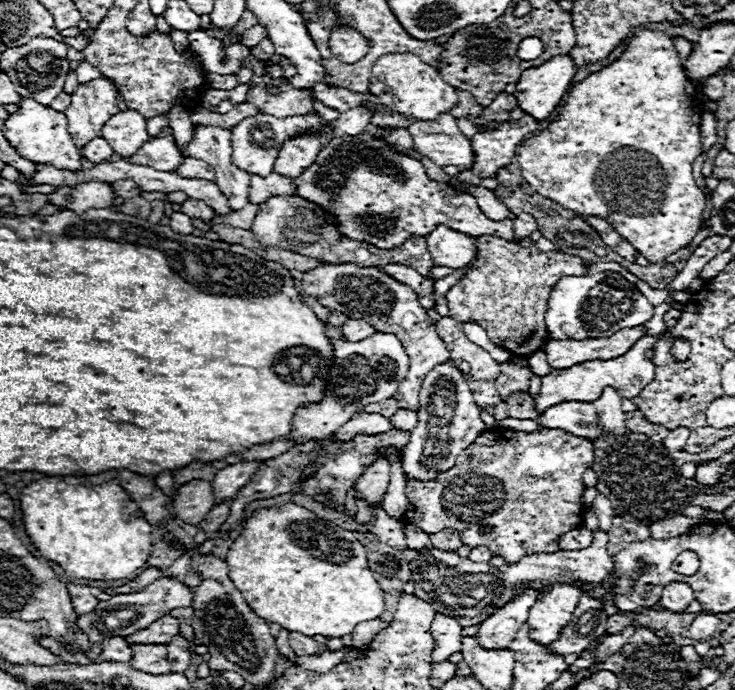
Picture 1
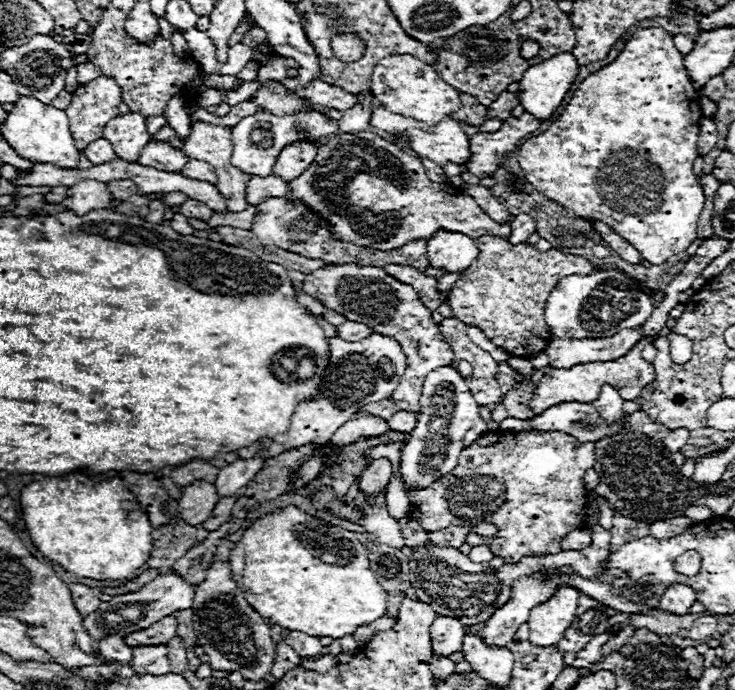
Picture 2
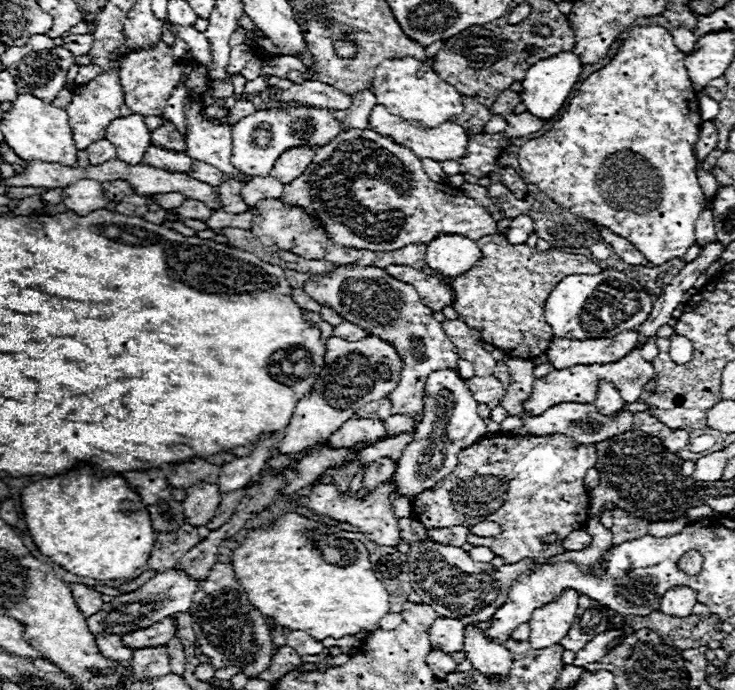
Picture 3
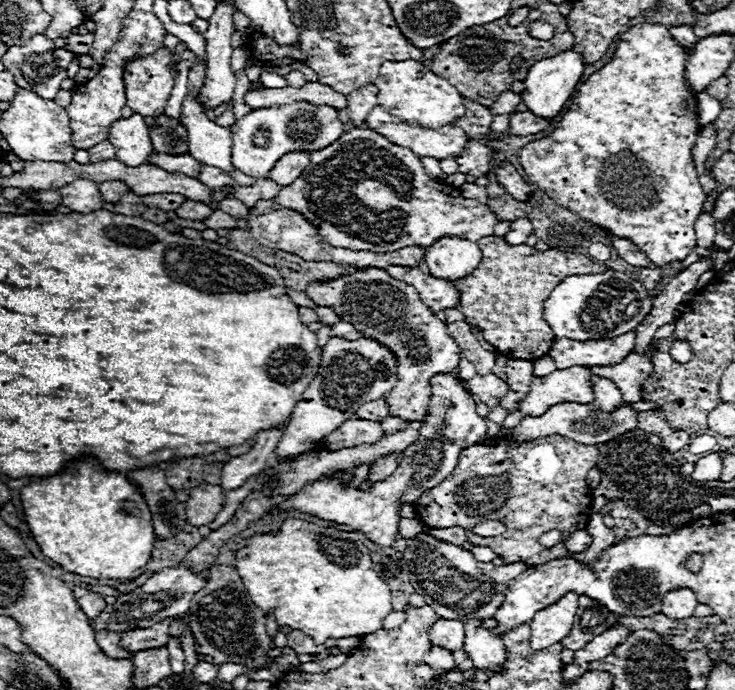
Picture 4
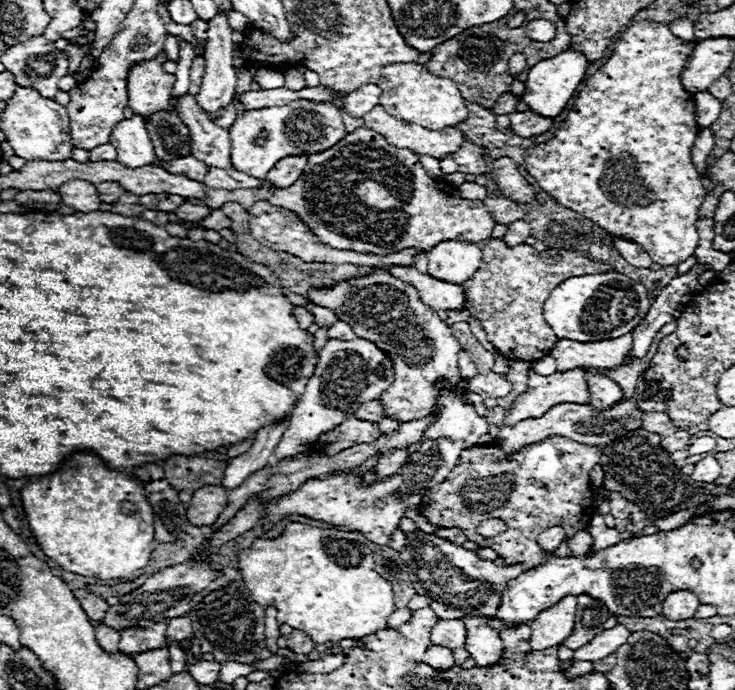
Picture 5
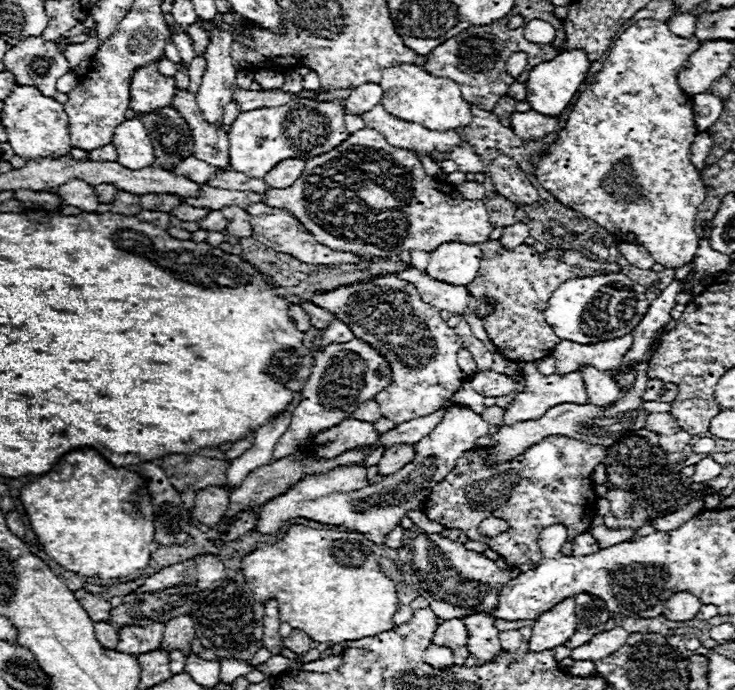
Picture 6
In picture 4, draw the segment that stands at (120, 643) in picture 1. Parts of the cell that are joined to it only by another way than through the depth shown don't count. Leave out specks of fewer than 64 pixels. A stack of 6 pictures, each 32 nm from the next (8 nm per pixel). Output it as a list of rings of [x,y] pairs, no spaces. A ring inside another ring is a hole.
[[[98,630],[96,632],[96,642],[100,646],[100,650],[112,658],[130,658],[130,652],[122,650],[120,644],[120,634],[114,634],[110,630]]]

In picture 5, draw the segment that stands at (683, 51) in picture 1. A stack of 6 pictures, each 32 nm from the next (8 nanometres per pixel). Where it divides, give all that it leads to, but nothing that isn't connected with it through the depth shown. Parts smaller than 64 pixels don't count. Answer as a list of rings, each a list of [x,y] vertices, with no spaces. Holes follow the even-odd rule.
[[[678,18],[678,20],[670,22],[668,26],[670,26],[670,32],[674,36],[678,36],[680,40],[696,40],[696,36],[694,36],[694,22],[690,18]]]

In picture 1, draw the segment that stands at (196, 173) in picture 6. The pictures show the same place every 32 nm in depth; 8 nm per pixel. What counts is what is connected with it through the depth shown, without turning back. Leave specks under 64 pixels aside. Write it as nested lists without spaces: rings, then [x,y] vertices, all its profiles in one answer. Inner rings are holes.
[[[152,138],[148,140],[134,158],[126,162],[146,162],[156,170],[176,170],[184,160],[184,154],[174,146],[174,138]]]

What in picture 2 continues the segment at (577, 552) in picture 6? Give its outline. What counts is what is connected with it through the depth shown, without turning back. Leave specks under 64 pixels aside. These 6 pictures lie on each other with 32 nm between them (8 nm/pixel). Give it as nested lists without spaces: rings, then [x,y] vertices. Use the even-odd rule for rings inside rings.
[[[572,530],[570,534],[566,534],[566,538],[562,538],[560,546],[562,550],[582,550],[586,546],[590,546],[592,538],[588,530]]]

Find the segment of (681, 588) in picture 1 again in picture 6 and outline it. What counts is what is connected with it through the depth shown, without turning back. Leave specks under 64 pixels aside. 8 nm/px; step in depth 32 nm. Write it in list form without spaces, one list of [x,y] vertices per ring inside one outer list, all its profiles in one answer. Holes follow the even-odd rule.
[[[678,592],[678,594],[672,594],[664,606],[666,606],[664,610],[666,618],[674,618],[674,622],[686,622],[686,618],[696,618],[702,602],[694,594]]]

